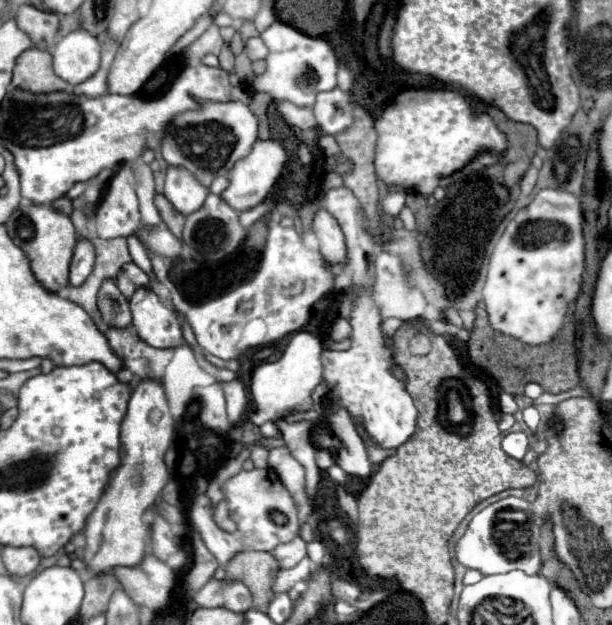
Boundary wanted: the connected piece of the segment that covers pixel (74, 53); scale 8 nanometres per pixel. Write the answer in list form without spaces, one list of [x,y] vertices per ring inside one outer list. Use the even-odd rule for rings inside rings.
[[[74,30],[52,48],[52,60],[54,72],[68,84],[76,86],[100,68],[100,44],[92,34]]]

